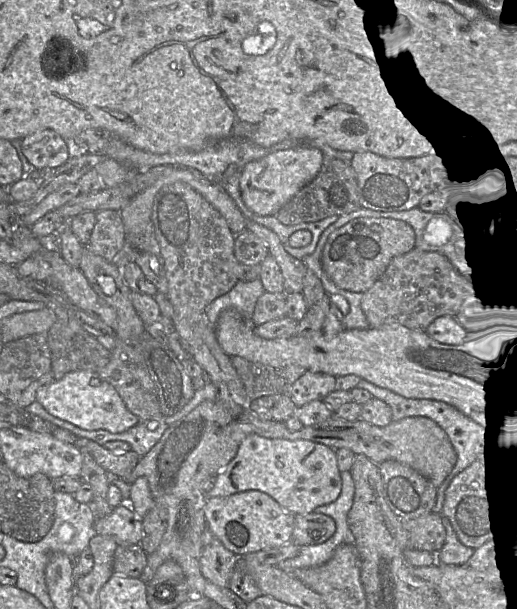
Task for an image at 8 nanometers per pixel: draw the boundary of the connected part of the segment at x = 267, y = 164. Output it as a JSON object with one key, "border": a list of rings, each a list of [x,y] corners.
{"border":[[[310,143],[269,151],[263,158],[247,163],[241,168],[239,187],[245,205],[260,216],[276,216],[305,185],[319,173],[323,163],[321,150]]]}

